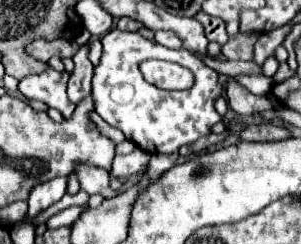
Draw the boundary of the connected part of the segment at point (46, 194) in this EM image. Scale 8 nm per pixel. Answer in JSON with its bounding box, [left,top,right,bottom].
[27,177,67,215]

